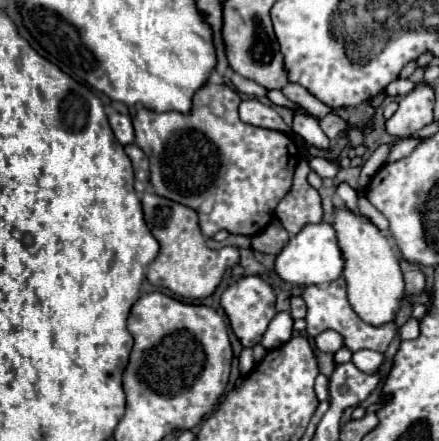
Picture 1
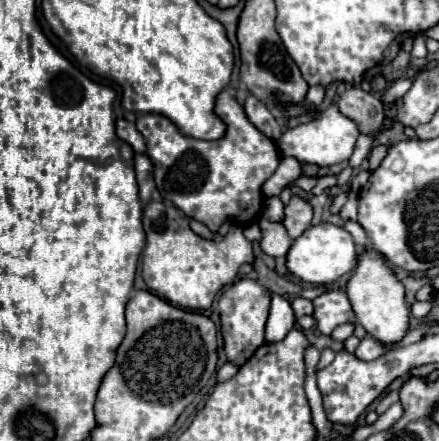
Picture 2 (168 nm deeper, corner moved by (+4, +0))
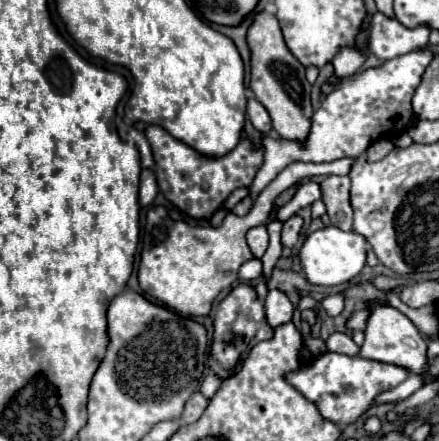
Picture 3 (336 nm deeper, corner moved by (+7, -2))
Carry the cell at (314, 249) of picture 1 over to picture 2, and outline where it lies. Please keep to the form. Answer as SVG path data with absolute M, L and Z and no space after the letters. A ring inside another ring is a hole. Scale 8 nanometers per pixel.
M327 222L311 226L293 242L287 254L287 268L303 282L333 284L335 280L339 280L341 276L357 268L357 248L355 248L353 236L343 226L335 226Z

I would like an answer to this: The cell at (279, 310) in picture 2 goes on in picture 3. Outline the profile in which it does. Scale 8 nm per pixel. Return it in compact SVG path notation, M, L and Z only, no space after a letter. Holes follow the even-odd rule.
M270 290L266 300L264 300L264 308L266 308L266 320L272 328L278 328L286 322L292 320L292 304L288 300L288 296L280 290Z

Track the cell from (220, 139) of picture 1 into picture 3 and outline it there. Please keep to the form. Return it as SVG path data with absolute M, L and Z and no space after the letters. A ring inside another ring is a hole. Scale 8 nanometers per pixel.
M150 124L144 130L152 154L154 154L154 174L158 180L160 192L182 212L192 216L194 220L210 220L212 214L222 208L226 198L240 186L250 186L254 182L256 172L260 170L264 162L264 150L262 146L254 146L254 142L248 136L242 136L238 146L218 158L204 156L190 148L188 144L174 140L162 126Z

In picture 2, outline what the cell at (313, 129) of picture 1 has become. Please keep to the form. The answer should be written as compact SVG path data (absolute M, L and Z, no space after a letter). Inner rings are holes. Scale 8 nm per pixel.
M331 104L327 110L319 112L319 116L313 118L311 122L285 130L281 134L281 138L275 140L275 144L277 144L281 156L293 156L301 164L317 164L317 166L325 168L325 166L333 166L343 160L349 160L349 156L353 154L357 136L359 136L357 124L351 118L343 116L339 112L337 104Z

